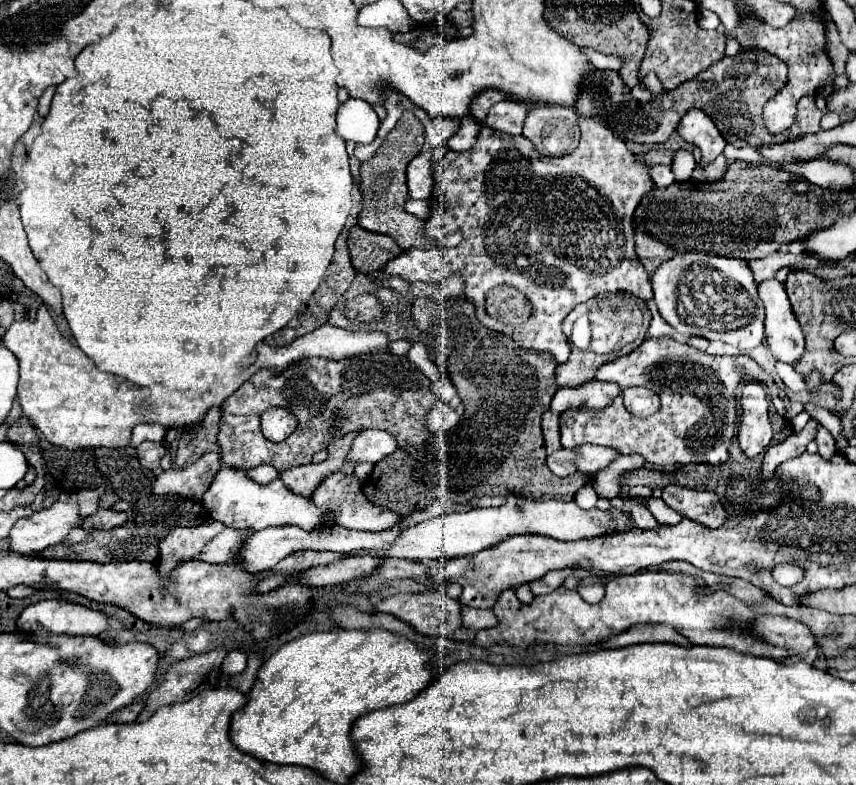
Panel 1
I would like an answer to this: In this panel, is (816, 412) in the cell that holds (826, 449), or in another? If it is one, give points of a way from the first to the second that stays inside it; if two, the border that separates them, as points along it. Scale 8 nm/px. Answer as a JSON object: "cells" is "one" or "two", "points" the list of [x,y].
{"cells":"two","points":[[819,424],[821,426],[825,426],[825,428],[827,428],[827,430],[831,432],[831,435],[836,441]]}

